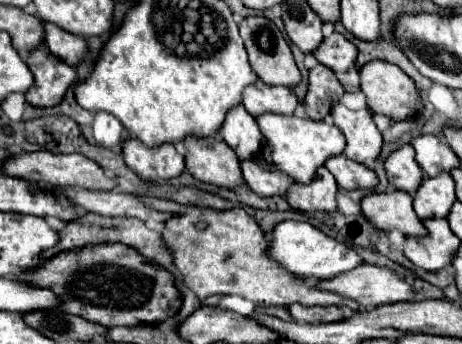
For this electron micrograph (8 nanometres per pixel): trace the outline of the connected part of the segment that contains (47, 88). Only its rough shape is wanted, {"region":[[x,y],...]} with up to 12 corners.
{"region":[[43,44],[29,56],[27,102],[53,108],[77,82],[75,68]]}

